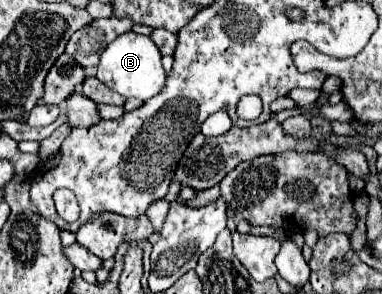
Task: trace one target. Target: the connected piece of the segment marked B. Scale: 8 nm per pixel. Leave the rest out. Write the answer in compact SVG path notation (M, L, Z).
M129 31L117 37L117 41L113 41L101 53L101 61L97 65L97 79L123 97L135 97L139 101L147 101L163 91L167 73L161 65L161 53L157 45L151 41L151 37L135 35L133 31Z

